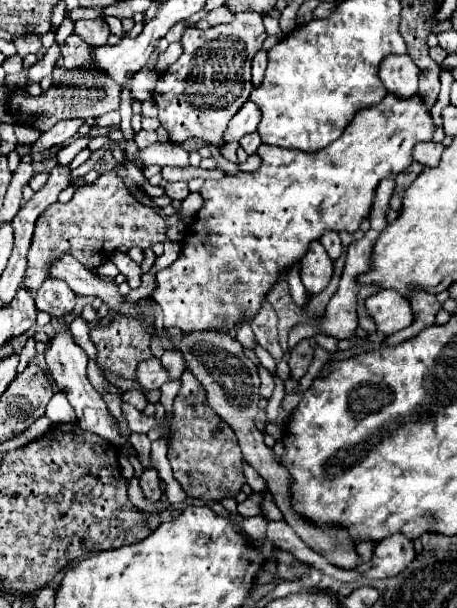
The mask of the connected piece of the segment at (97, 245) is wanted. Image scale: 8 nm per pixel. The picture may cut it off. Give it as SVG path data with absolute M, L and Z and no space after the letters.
M105 171L95 183L75 187L75 195L67 205L53 203L37 219L33 241L27 255L27 273L23 285L29 291L37 291L41 283L49 277L47 267L61 253L71 253L87 269L95 271L101 263L109 261L111 253L119 247L149 247L167 241L165 217L153 207L143 205L135 193L125 185L125 181L115 171Z

